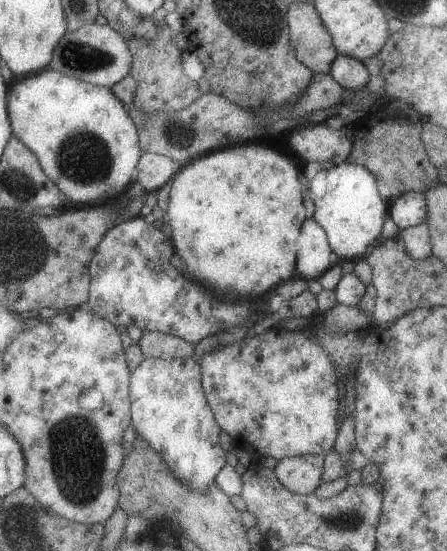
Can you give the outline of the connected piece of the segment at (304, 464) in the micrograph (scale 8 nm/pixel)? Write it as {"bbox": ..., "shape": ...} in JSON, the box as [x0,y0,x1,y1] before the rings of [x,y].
{"bbox":[275,454,322,495],"shape":[[[306,454],[280,459],[275,467],[279,480],[293,494],[308,495],[313,493],[322,482],[321,455]]]}

